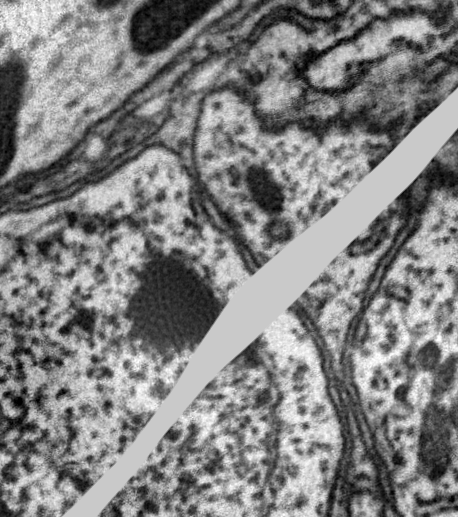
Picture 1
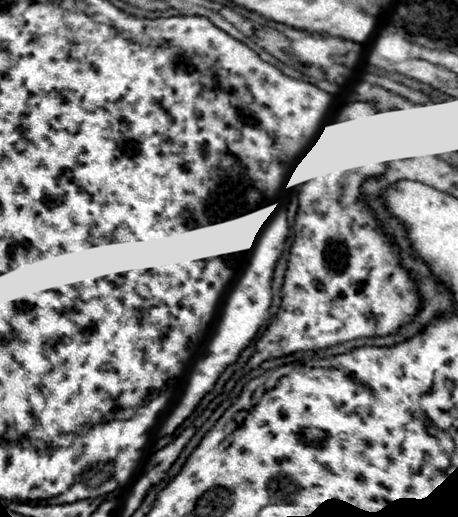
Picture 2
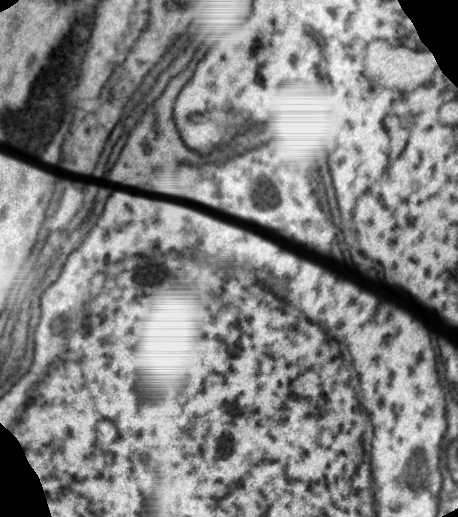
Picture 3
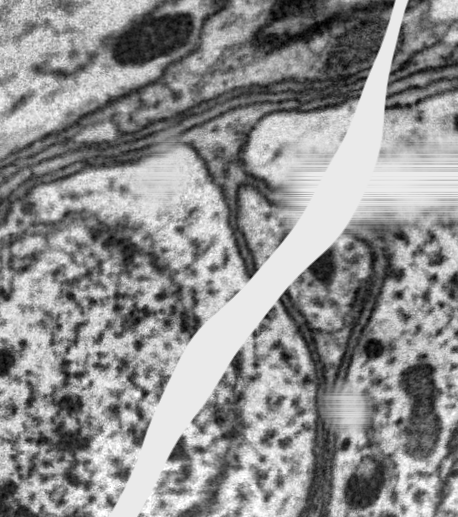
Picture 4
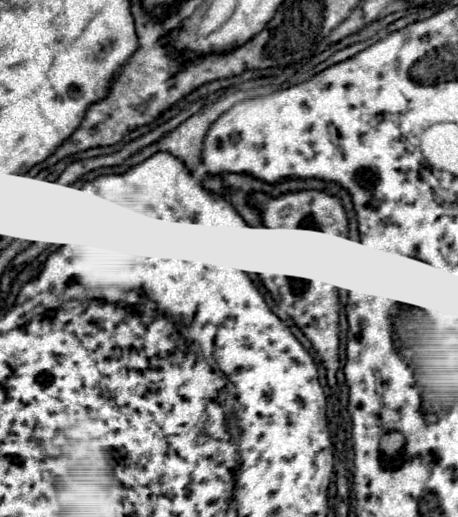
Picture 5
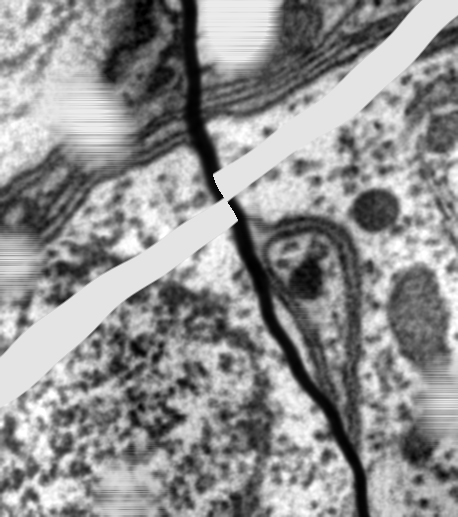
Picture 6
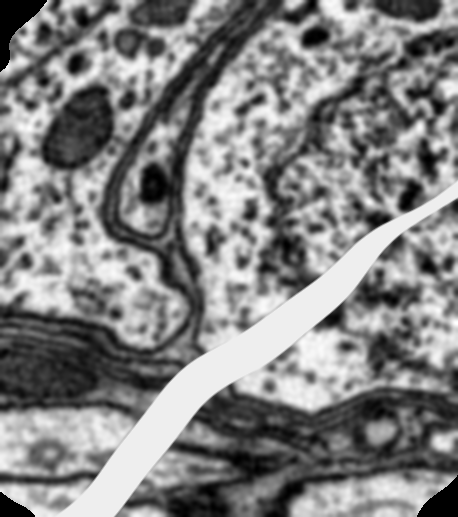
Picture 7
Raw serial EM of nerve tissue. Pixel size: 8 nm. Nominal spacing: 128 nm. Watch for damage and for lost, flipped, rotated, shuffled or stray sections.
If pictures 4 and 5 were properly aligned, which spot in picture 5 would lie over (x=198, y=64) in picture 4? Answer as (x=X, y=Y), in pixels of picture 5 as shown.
(x=156, y=64)

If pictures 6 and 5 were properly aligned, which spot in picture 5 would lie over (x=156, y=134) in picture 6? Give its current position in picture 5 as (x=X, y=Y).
(x=131, y=151)

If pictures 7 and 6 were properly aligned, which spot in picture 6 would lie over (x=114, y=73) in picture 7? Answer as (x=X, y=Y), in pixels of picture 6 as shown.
(x=420, y=363)

